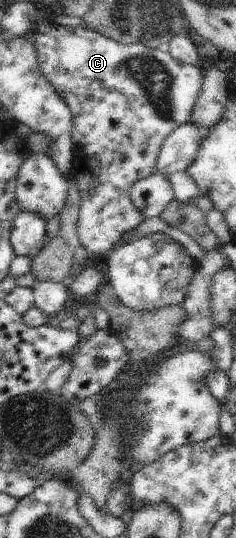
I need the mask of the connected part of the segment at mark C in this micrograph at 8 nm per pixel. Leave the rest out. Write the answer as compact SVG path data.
M50 19L39 20L32 32L32 43L38 54L38 63L43 76L55 87L55 90L62 96L65 104L70 108L72 114L72 143L73 143L73 162L75 168L72 171L72 178L85 178L89 182L89 188L81 190L81 208L78 214L77 236L78 243L86 248L92 255L106 256L114 248L114 244L122 237L124 233L135 228L144 221L138 208L135 208L131 198L132 186L140 180L153 174L157 157L160 154L160 148L164 140L178 127L188 122L191 116L193 105L201 94L201 87L204 81L205 71L196 65L186 65L172 58L166 49L155 50L147 48L144 44L124 45L109 37L103 36L96 30L89 29L87 26L72 27L68 25L59 25Z

